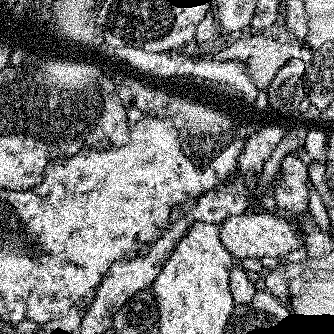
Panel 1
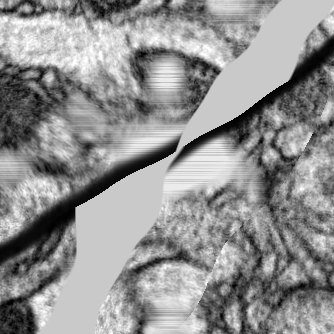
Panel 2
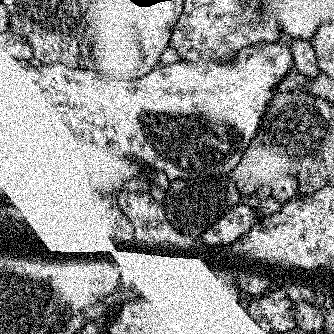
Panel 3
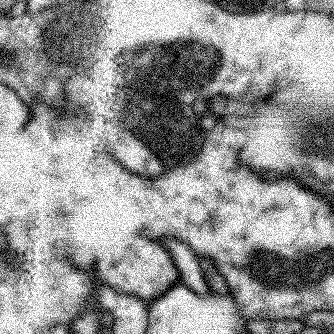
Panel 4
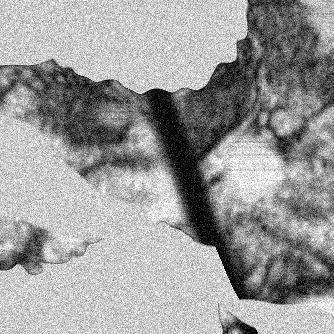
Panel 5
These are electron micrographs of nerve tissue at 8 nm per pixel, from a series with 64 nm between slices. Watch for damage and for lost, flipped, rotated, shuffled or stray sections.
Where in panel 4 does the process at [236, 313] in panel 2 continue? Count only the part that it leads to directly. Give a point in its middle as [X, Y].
[83, 330]

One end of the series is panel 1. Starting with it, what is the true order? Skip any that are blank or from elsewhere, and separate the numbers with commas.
1, 2, 5, 4, 3

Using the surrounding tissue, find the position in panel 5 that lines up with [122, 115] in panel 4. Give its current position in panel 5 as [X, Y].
[237, 113]

